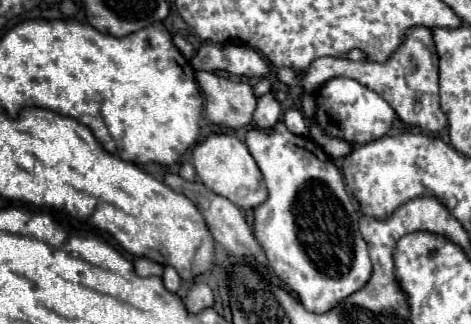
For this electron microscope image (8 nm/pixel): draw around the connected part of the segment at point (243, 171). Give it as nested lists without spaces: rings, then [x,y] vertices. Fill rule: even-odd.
[[[226,132],[210,134],[204,142],[196,144],[192,148],[192,162],[194,162],[200,182],[204,186],[208,186],[212,192],[228,198],[230,202],[234,202],[240,208],[252,210],[258,204],[262,204],[268,196],[260,168],[258,168],[256,160],[252,158],[248,146],[232,134],[226,134]]]

